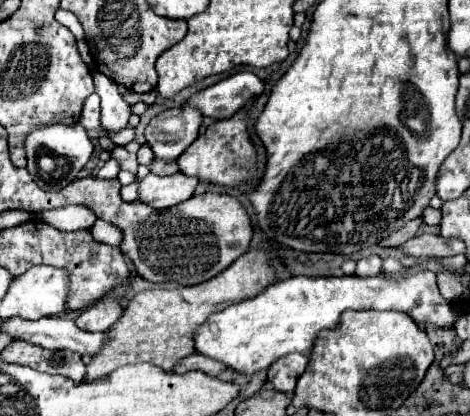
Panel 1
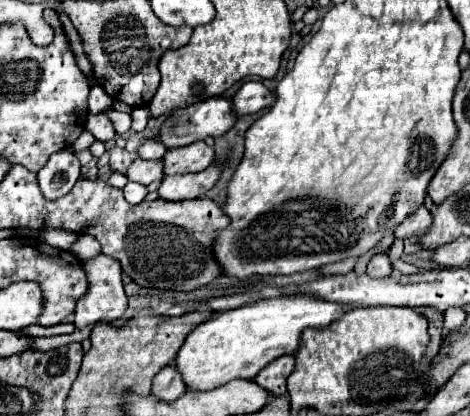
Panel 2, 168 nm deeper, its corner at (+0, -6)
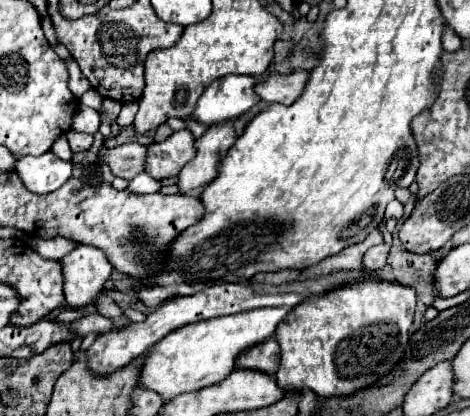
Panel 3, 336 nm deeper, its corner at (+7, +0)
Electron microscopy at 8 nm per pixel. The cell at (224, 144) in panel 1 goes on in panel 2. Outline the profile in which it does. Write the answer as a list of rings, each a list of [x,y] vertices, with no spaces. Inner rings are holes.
[[[195,141],[189,147],[171,149],[165,153],[165,175],[181,175],[181,173],[199,173],[205,171],[215,161],[215,151],[205,141]]]

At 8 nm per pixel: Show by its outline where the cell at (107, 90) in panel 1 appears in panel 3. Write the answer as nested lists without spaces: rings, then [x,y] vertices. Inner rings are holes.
[[[78,105],[74,117],[72,117],[72,131],[78,133],[96,133],[100,127],[100,115],[98,111],[86,107],[86,105]]]

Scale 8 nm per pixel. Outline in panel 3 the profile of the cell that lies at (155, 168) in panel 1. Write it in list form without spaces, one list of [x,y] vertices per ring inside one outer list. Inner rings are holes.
[[[124,143],[118,147],[112,147],[104,153],[104,163],[112,169],[112,173],[116,177],[122,179],[134,179],[138,173],[144,171],[144,163],[146,163],[146,147],[140,143]]]

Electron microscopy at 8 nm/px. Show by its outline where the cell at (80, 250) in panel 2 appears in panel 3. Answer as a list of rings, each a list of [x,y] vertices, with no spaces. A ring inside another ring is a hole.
[[[54,237],[54,239],[34,239],[32,241],[32,249],[36,249],[36,253],[40,253],[40,257],[44,259],[52,259],[52,261],[60,261],[66,253],[70,253],[76,247],[76,243],[72,243],[70,239],[64,237]]]

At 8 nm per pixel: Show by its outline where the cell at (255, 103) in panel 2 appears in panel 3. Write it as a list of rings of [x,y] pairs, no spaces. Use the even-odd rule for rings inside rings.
[[[302,69],[288,75],[272,73],[270,77],[266,77],[256,85],[256,93],[266,103],[292,105],[304,91],[306,81],[308,81],[308,71],[302,71]]]

